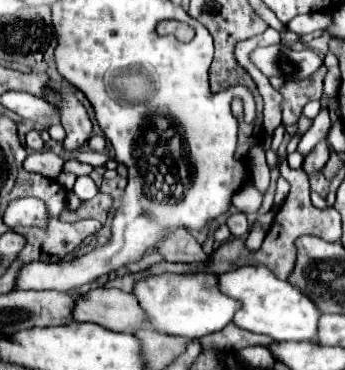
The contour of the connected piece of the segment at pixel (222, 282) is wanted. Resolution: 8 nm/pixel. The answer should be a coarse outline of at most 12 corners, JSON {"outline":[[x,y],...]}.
{"outline":[[265,267],[219,275],[233,325],[315,341],[319,311]]}

